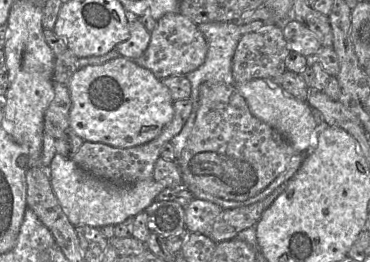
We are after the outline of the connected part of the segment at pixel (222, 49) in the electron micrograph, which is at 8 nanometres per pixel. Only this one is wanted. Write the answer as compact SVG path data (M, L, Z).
M234 21L230 22L208 22L197 25L198 29L204 35L208 43L208 51L205 61L197 69L187 73L185 76L191 83L190 100L192 102L191 114L181 131L171 139L171 144L174 147L175 161L178 161L183 148L186 145L188 136L193 128L195 118L199 107L199 87L205 81L218 81L227 85L233 85L234 79L232 75L232 59L236 50L237 44L242 36L238 26Z

